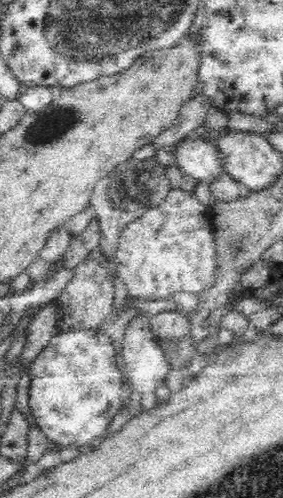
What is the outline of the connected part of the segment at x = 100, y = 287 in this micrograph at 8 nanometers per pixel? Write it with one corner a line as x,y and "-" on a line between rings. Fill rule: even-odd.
84,259
75,267
71,280
60,293
62,306
56,321
56,334
65,330
99,327
115,307
113,296
114,281
109,275
109,269
97,260

